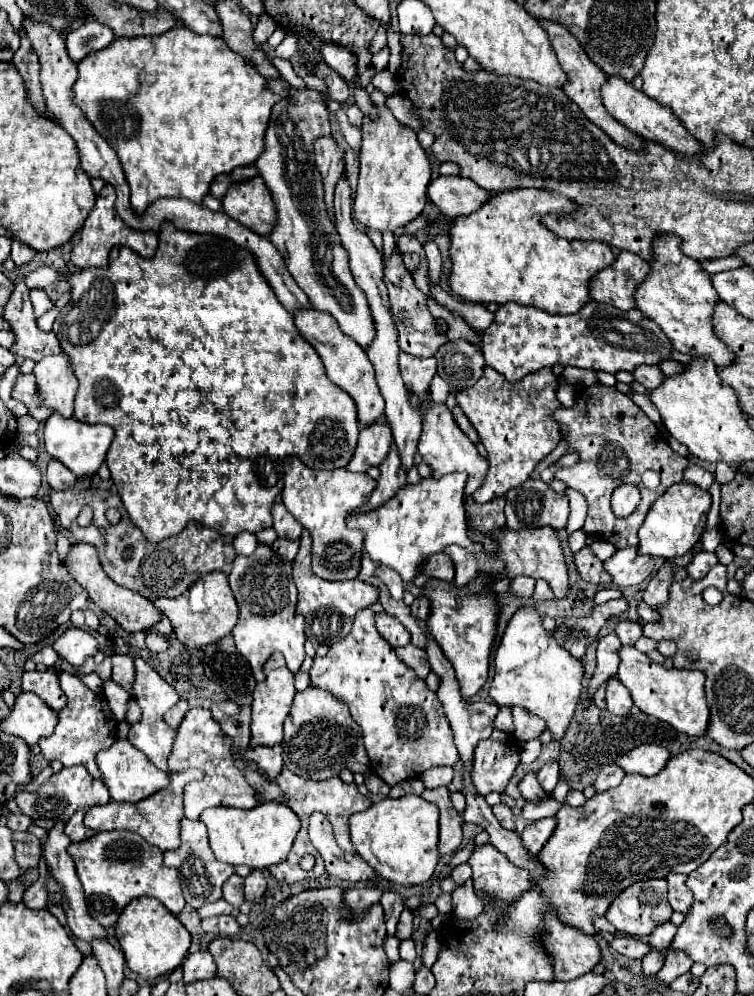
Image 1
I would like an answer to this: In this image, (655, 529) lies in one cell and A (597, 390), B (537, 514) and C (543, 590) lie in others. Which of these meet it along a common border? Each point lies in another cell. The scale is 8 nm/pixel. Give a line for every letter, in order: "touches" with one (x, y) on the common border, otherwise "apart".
A: touches (648, 510)
B: apart
C: apart

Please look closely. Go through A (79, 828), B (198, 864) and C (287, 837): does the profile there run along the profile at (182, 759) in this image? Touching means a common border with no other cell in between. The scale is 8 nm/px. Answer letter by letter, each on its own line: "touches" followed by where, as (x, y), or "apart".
A: apart
B: touches (191, 819)
C: touches (227, 806)

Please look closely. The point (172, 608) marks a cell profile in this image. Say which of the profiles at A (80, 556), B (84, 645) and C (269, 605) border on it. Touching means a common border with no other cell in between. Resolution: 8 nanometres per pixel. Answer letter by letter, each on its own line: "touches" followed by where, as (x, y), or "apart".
A: touches (157, 608)
B: apart
C: touches (236, 602)

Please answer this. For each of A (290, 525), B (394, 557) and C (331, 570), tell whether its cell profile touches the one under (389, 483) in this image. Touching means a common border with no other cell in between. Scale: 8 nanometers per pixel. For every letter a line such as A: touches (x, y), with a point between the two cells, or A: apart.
A: apart
B: touches (386, 500)
C: touches (370, 495)

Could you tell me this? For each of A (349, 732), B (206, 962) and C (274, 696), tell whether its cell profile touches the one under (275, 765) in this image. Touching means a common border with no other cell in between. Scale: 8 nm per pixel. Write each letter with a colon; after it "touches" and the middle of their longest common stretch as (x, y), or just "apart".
A: touches (281, 755)
B: apart
C: touches (264, 745)

